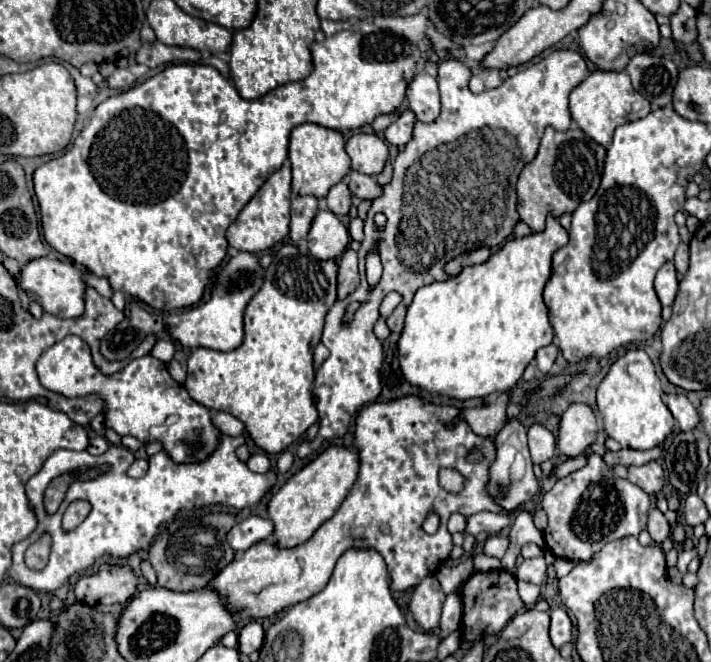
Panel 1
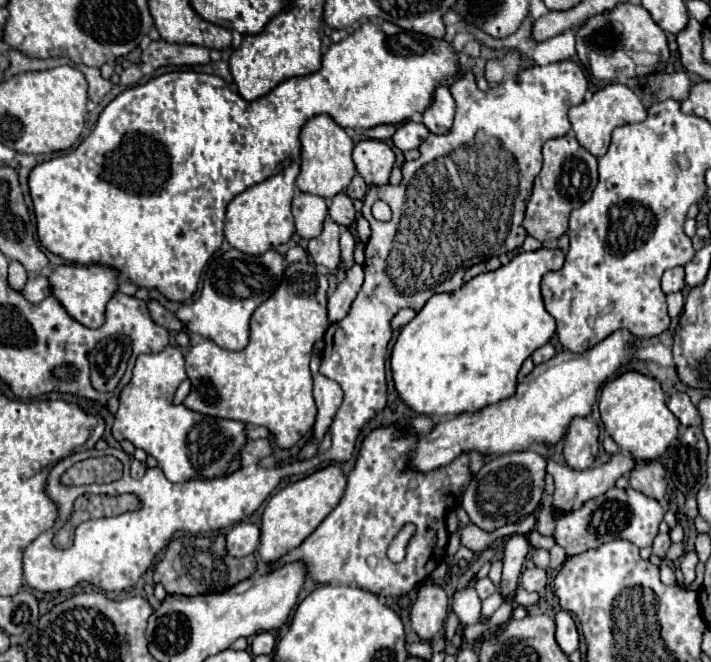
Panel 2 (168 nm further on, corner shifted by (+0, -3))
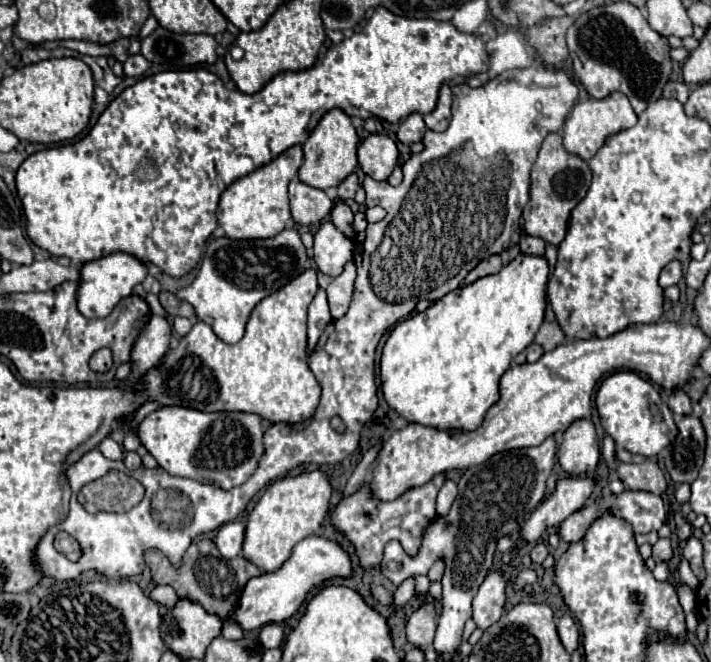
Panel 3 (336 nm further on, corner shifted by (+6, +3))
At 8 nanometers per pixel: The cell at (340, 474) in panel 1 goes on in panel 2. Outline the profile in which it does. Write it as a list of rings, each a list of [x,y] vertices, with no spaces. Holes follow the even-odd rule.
[[[338,465],[324,467],[314,475],[308,475],[300,481],[294,481],[280,489],[276,495],[270,497],[266,509],[262,513],[260,523],[260,545],[258,545],[258,559],[266,565],[280,561],[286,553],[296,549],[310,533],[326,519],[326,515],[338,505],[344,495],[346,477]]]

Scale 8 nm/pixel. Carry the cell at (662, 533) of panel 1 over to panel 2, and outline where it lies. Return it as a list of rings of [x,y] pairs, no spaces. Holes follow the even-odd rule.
[[[660,533],[656,539],[654,539],[654,545],[652,545],[652,551],[654,551],[654,555],[656,557],[660,557],[660,559],[664,559],[666,557],[666,551],[668,551],[668,547],[670,547],[670,537],[668,537],[668,533]]]

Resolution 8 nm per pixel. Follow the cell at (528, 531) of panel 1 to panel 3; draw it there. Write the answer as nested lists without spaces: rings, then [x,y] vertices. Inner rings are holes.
[[[492,569],[482,581],[482,587],[472,601],[474,621],[480,629],[488,629],[500,619],[506,603],[506,583],[508,579],[502,569]]]

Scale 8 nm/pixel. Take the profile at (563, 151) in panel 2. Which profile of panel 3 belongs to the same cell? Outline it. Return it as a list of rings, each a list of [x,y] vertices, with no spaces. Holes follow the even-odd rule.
[[[550,133],[542,149],[538,153],[538,159],[532,167],[532,185],[530,185],[530,203],[524,207],[522,219],[524,219],[524,231],[534,237],[542,237],[546,243],[558,245],[566,235],[566,225],[570,211],[584,199],[588,187],[590,187],[592,171],[590,165],[564,149],[562,135]]]

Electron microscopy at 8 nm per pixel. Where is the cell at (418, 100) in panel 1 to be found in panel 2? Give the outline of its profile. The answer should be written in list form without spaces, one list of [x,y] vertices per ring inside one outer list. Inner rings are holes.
[[[440,85],[434,93],[434,101],[432,105],[424,111],[424,125],[430,129],[430,133],[436,133],[436,135],[446,135],[452,127],[452,121],[454,121],[454,99],[448,91],[448,87]]]

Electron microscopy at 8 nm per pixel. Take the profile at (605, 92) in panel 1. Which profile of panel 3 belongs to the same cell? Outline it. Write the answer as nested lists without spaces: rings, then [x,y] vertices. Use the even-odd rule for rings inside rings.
[[[614,91],[610,95],[606,95],[606,99],[594,99],[590,97],[588,101],[578,101],[564,125],[564,149],[572,155],[580,155],[582,159],[590,159],[596,155],[596,149],[600,149],[600,145],[604,143],[606,137],[610,137],[612,133],[618,133],[626,127],[632,127],[638,121],[630,101],[626,99],[626,95],[622,95],[620,91]]]

